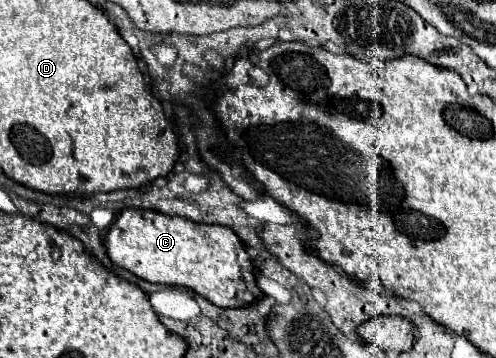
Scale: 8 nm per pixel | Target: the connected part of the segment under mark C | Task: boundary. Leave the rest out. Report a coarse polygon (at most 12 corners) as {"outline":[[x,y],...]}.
{"outline":[[126,208],[114,264],[218,306],[264,296],[228,226]]}

